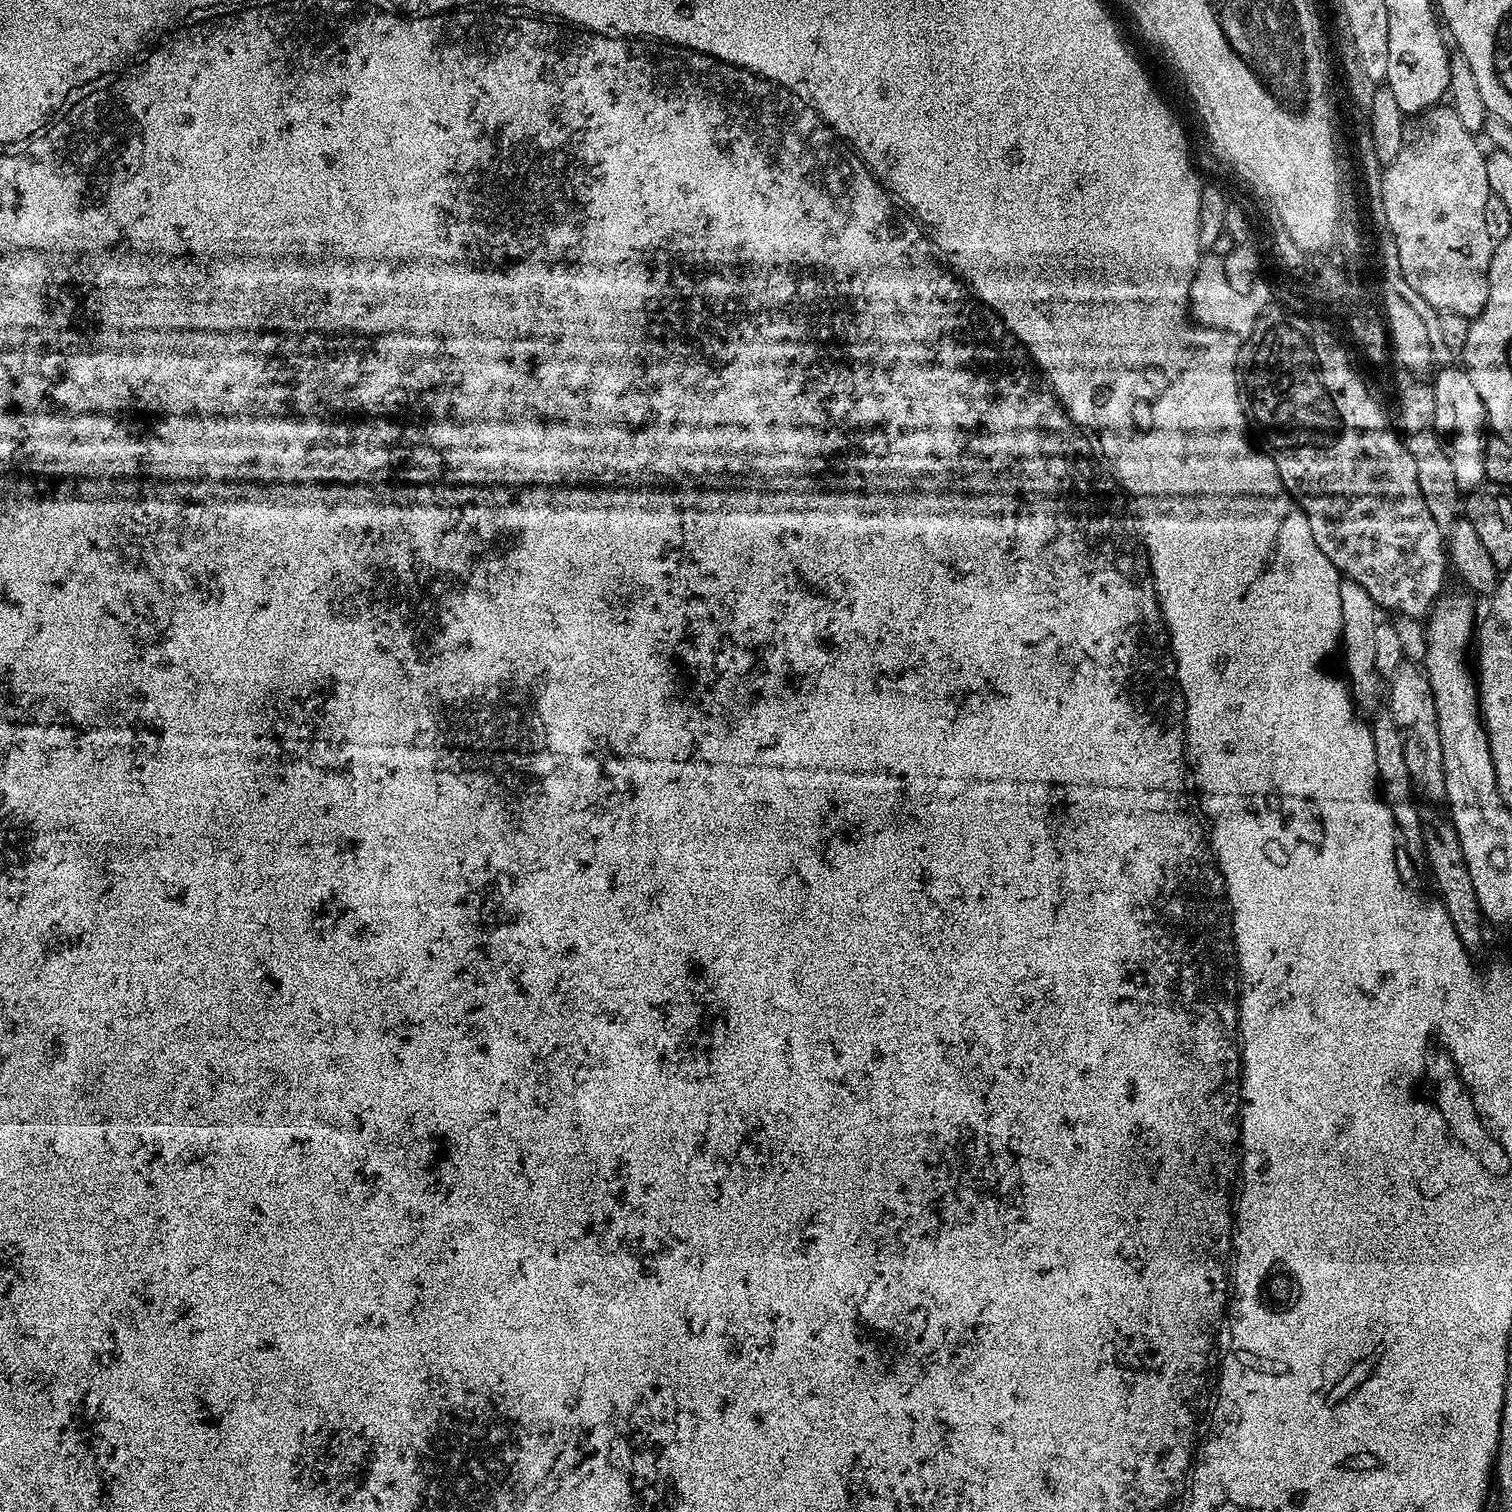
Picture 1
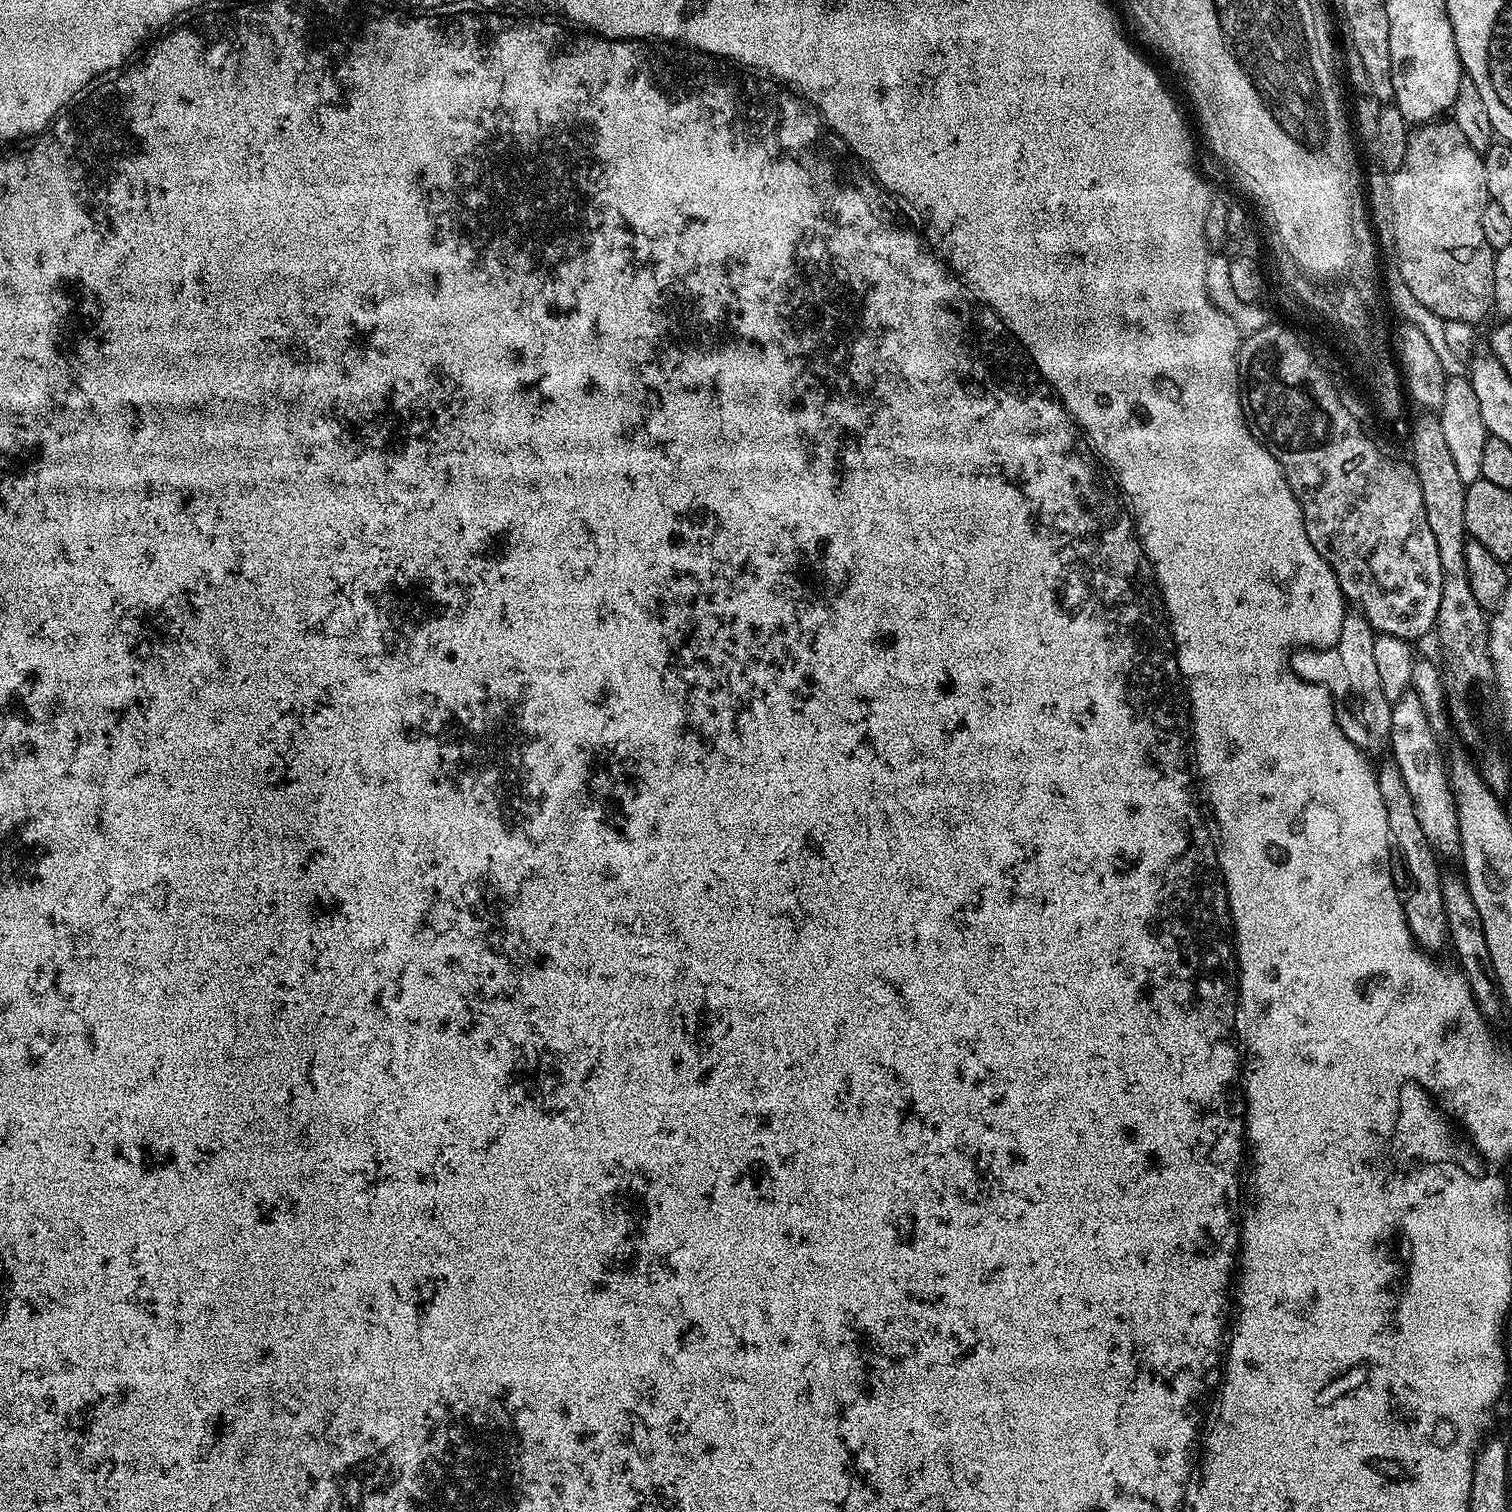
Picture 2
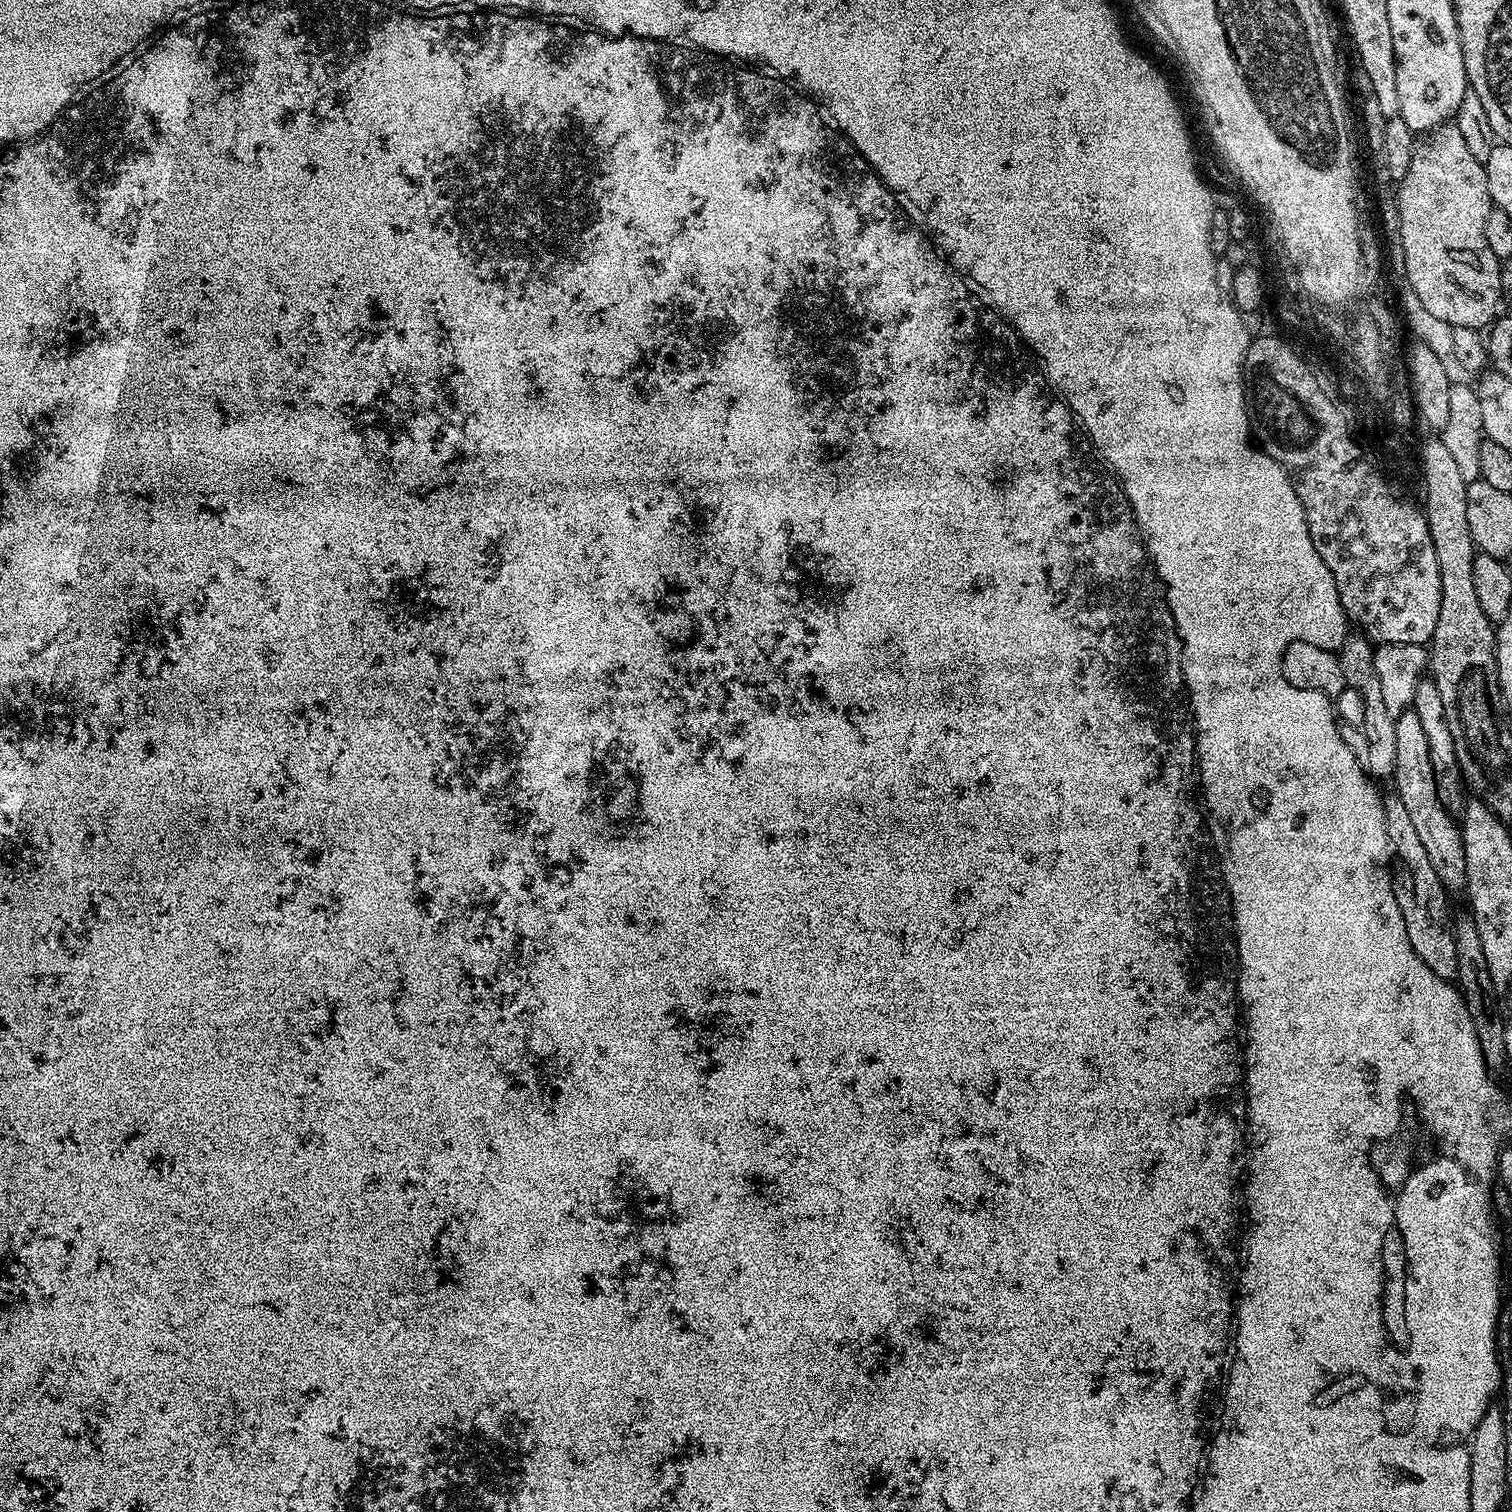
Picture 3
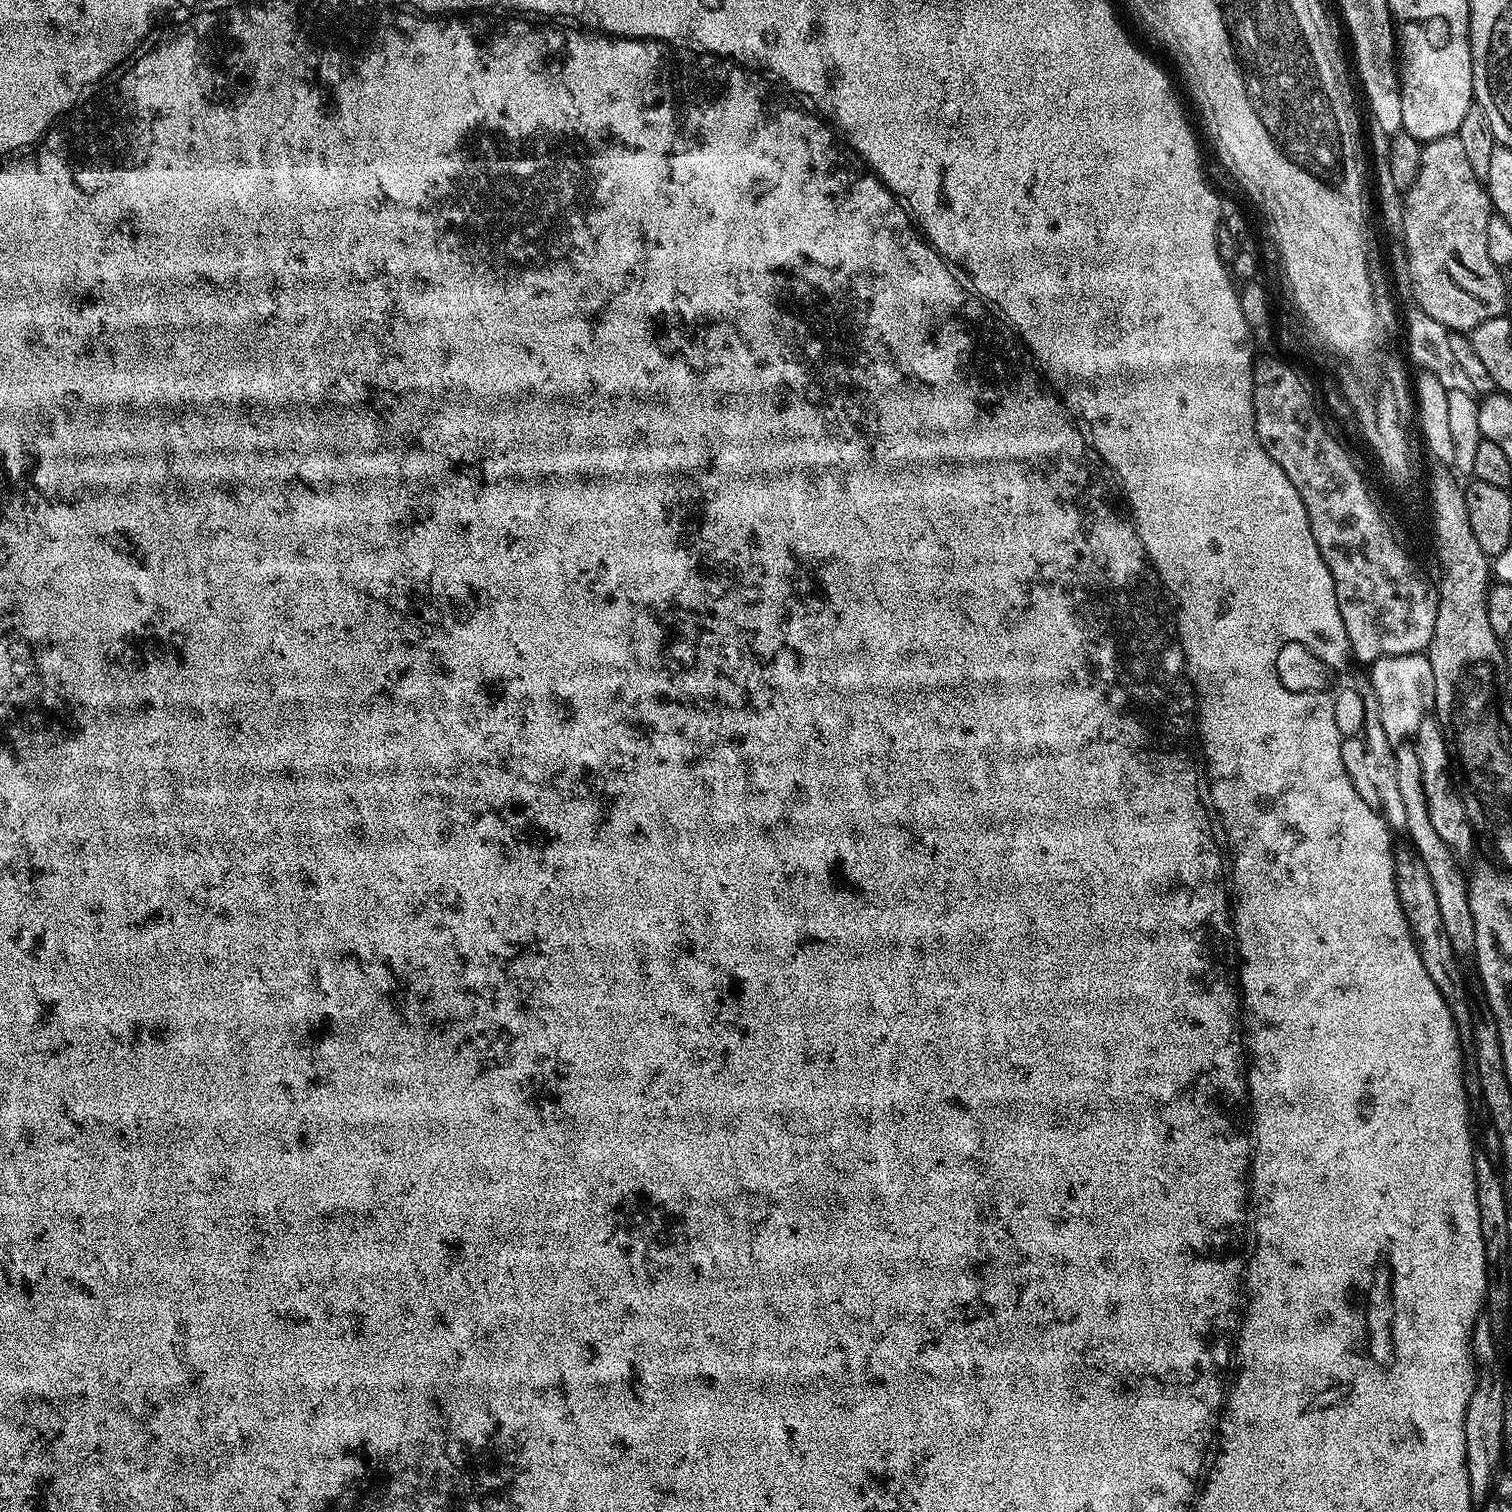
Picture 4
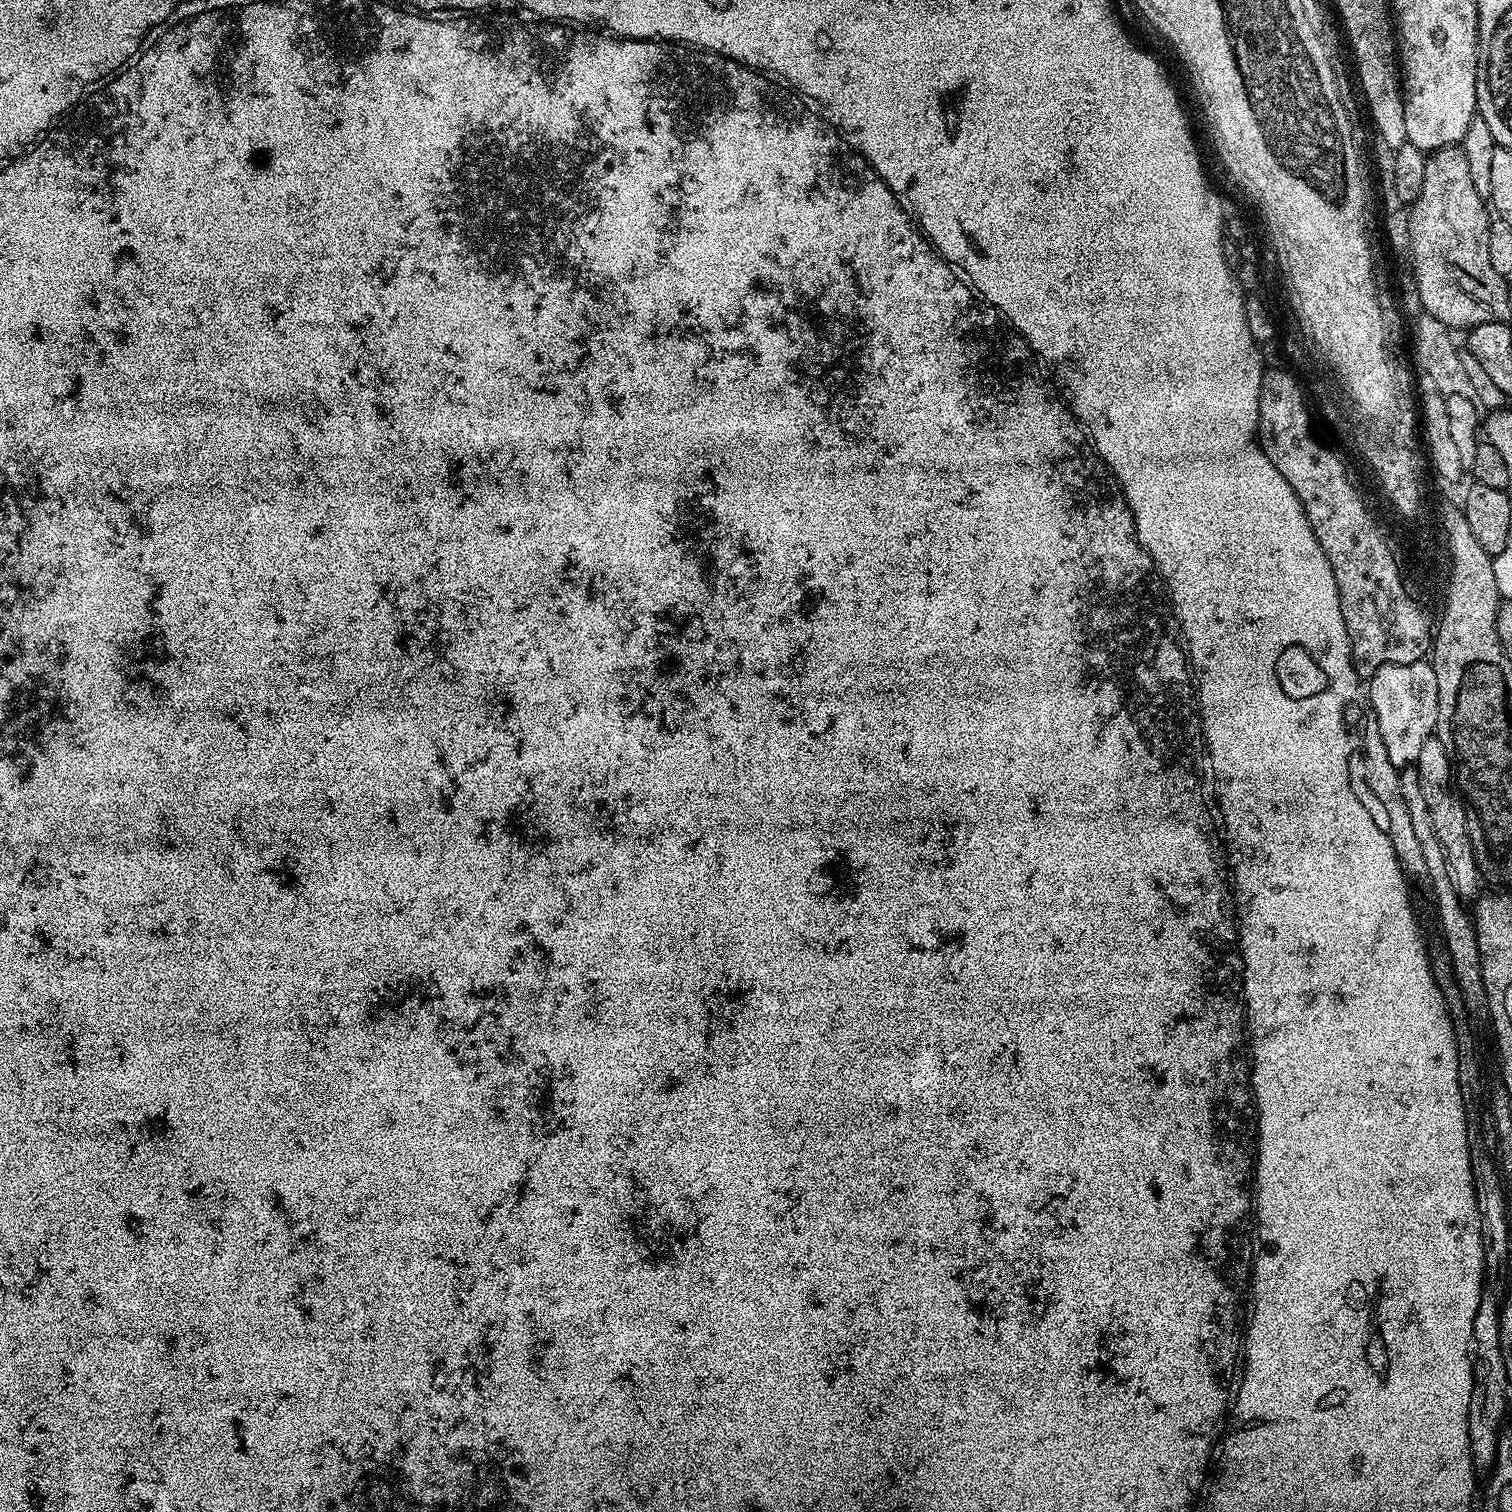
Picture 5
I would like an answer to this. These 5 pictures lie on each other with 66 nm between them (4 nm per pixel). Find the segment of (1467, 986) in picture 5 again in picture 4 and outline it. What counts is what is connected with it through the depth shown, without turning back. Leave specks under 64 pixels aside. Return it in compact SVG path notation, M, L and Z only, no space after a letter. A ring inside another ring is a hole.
M1400 742L1395 745L1396 765L1398 766L1398 794L1402 794L1402 807L1406 809L1406 822L1403 831L1408 832L1410 844L1415 849L1415 856L1422 866L1426 866L1430 874L1430 882L1434 885L1434 894L1438 898L1438 911L1442 913L1442 923L1446 935L1450 938L1450 946L1454 946L1457 957L1471 957L1476 951L1474 946L1474 914L1470 914L1470 898L1468 897L1468 876L1460 869L1458 856L1452 848L1438 836L1430 822L1430 813L1427 810L1426 794L1423 793L1422 769L1419 766L1416 745L1412 742Z

